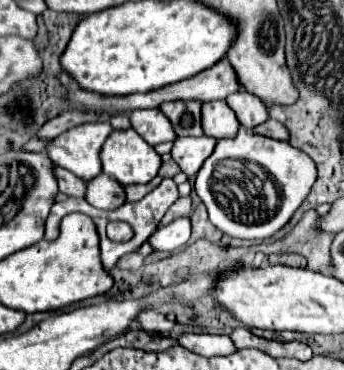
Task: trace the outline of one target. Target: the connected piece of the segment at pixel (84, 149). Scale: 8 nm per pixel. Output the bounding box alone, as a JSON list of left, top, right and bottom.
[45,122,113,180]

